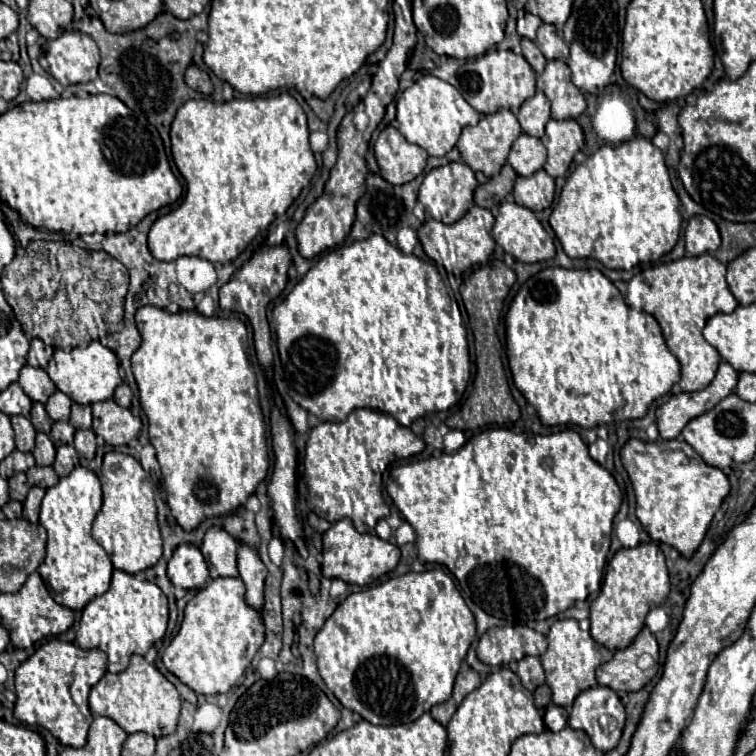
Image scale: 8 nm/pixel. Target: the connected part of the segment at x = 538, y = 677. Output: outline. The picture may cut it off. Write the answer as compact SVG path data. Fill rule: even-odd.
M539 657L521 659L517 675L519 675L523 687L529 689L529 691L535 691L539 685L545 683L545 671L541 667L541 659Z

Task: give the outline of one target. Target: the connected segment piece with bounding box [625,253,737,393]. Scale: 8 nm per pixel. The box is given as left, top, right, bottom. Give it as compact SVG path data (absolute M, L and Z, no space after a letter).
M705 253L699 257L681 257L671 263L659 263L645 267L629 281L627 305L651 313L663 331L669 351L681 363L681 389L685 393L705 389L717 371L721 361L715 347L703 339L703 327L715 313L729 313L737 307L737 299L729 291L725 281L727 267L713 255Z

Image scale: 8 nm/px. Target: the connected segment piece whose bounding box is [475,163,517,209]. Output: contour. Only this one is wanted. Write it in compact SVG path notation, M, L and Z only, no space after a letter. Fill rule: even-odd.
M505 163L499 175L491 177L487 183L475 189L475 203L485 209L495 209L503 199L511 195L515 179L517 179L517 173L509 163Z

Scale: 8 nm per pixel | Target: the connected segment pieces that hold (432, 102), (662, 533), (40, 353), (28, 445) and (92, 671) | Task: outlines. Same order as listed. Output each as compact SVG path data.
M425 75L411 87L407 87L397 99L397 121L399 131L407 141L419 145L433 157L443 157L455 147L465 125L479 123L479 113L463 99L463 95L453 85L435 75Z
M629 439L621 449L621 461L637 495L637 519L643 529L653 541L677 547L683 557L691 557L731 489L727 475L721 469L707 465L689 443L679 439Z
M33 339L33 341L31 341L31 349L29 349L29 357L27 357L27 365L45 369L45 367L47 367L47 363L49 363L49 359L51 359L53 355L53 352L54 349L46 346L43 341Z
M13 415L11 425L15 429L15 445L19 451L31 451L35 447L35 427L23 415Z
M61 639L43 643L15 671L15 717L25 725L49 729L63 745L83 747L87 743L87 729L93 721L87 695L105 671L107 655L101 649L85 651Z

